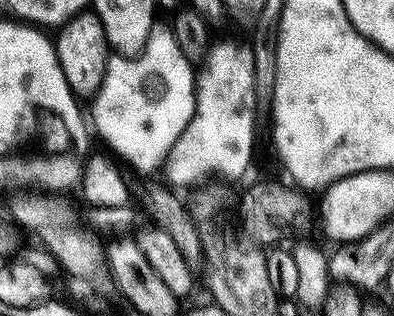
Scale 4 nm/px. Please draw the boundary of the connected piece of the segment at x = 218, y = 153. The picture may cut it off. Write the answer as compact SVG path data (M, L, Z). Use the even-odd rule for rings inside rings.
M233 41L217 42L210 48L198 72L196 109L191 123L168 152L163 166L166 184L175 189L205 185L211 179L233 181L247 171L255 143L254 53L250 46Z

